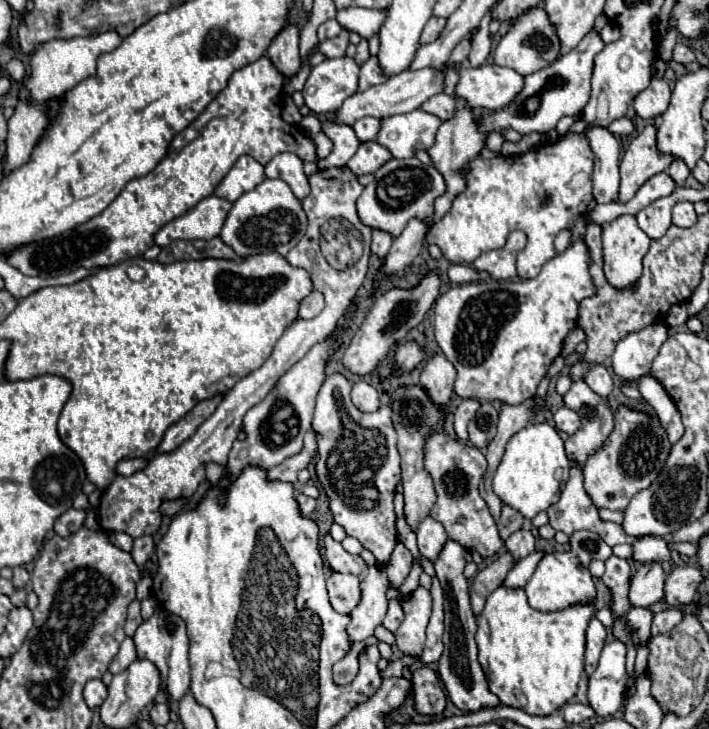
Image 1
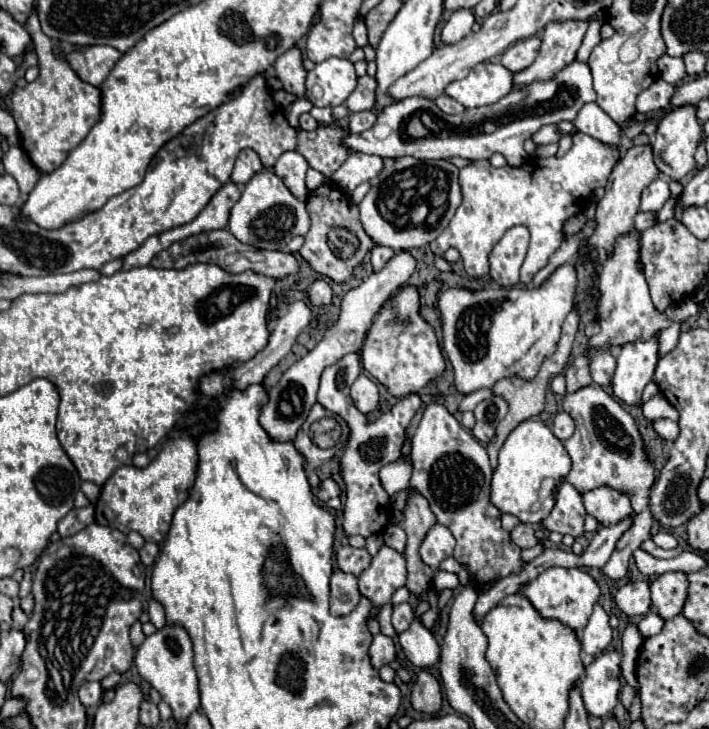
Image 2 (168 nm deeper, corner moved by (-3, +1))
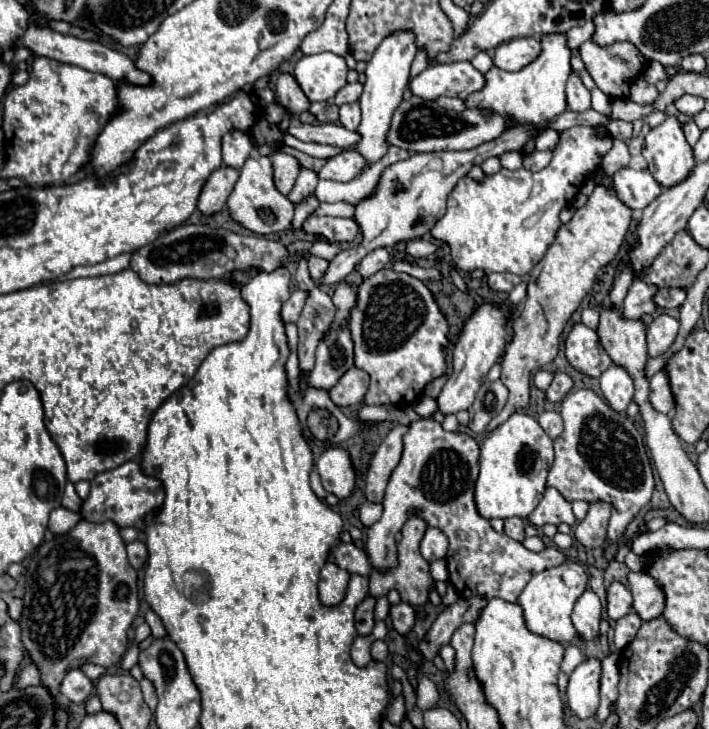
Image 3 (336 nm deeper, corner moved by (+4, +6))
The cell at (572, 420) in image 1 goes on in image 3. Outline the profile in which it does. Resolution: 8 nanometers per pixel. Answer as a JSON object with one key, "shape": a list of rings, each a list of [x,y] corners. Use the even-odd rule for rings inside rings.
{"shape":[[[546,410],[538,416],[538,424],[544,428],[544,432],[556,440],[562,434],[562,416],[556,410]]]}

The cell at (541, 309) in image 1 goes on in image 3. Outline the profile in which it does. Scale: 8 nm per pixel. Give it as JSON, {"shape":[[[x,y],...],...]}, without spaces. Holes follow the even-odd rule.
{"shape":[[[482,304],[464,324],[464,330],[456,342],[454,348],[454,358],[452,358],[452,374],[448,376],[446,384],[442,386],[442,392],[438,394],[438,410],[448,416],[456,414],[460,410],[468,410],[476,398],[476,392],[480,384],[484,382],[488,370],[496,362],[496,358],[504,352],[506,348],[506,336],[508,336],[508,318],[510,310],[502,310],[492,304]]]}

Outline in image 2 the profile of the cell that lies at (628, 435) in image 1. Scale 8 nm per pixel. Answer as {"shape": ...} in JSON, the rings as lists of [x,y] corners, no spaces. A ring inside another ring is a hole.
{"shape":[[[605,485],[583,493],[583,503],[587,513],[597,517],[603,525],[619,523],[621,519],[629,517],[633,511],[629,495]]]}

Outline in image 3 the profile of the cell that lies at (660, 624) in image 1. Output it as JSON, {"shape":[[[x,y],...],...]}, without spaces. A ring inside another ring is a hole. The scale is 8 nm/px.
{"shape":[[[630,612],[630,614],[626,614],[626,616],[622,616],[618,622],[616,622],[616,626],[614,626],[614,644],[616,644],[616,650],[620,652],[622,648],[626,648],[626,644],[636,636],[636,632],[638,632],[638,628],[642,626],[642,620],[638,618],[638,614],[634,614],[634,612]]]}

